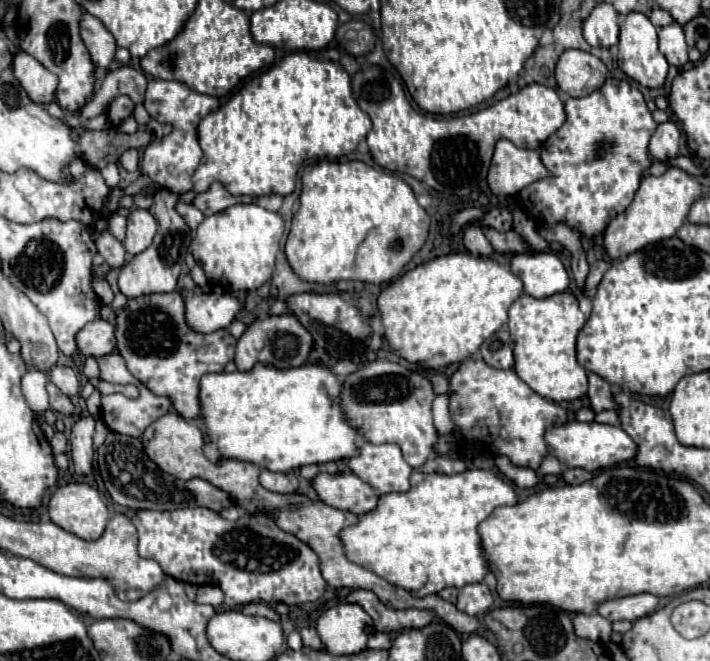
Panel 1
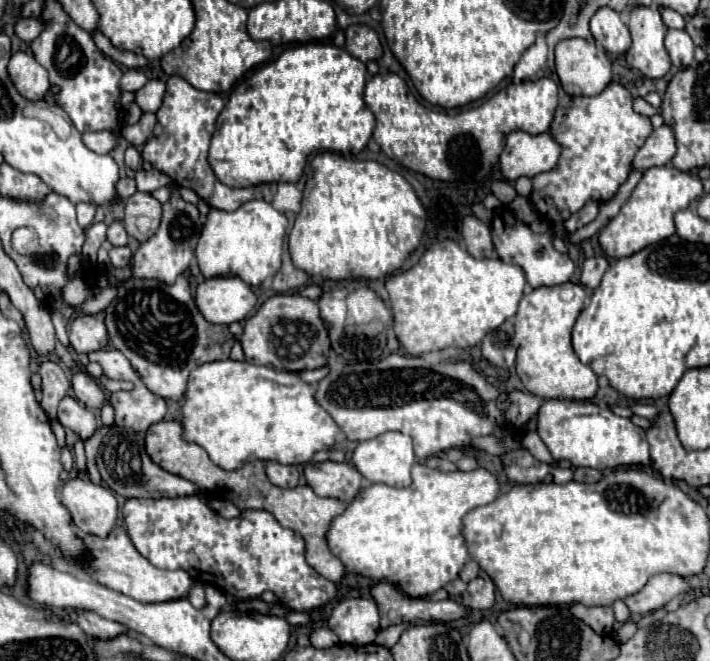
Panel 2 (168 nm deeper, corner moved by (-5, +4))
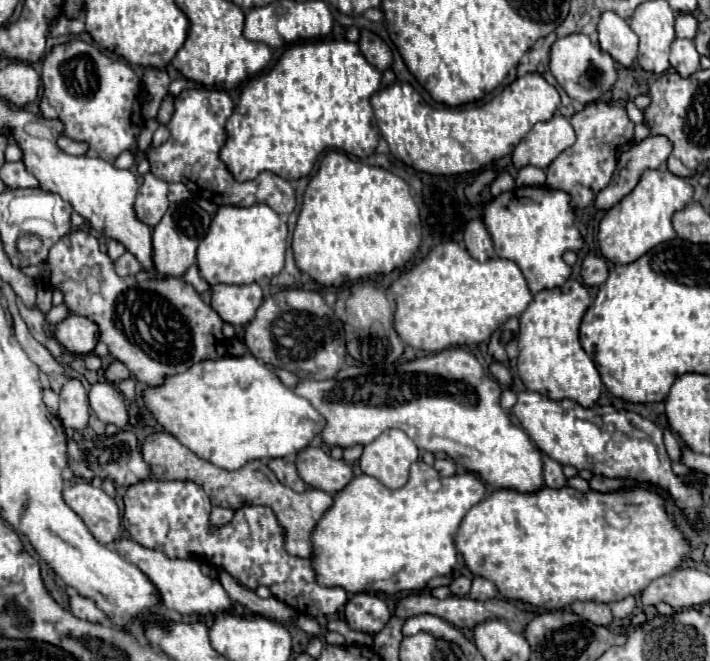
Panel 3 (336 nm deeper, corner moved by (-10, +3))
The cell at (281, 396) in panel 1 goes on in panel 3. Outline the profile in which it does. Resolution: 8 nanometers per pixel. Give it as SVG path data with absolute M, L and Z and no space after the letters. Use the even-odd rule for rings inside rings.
M252 355L200 361L200 365L192 365L184 373L164 377L164 385L146 387L142 391L142 399L164 431L172 433L198 457L204 457L222 469L240 469L244 463L254 459L292 457L300 449L308 447L324 427L322 415L304 397L296 395L290 387L284 387L280 379Z

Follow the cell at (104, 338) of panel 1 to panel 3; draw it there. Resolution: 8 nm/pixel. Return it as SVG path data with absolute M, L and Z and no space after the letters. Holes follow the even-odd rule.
M66 315L64 321L56 323L54 337L70 353L88 355L98 343L98 325L80 315Z

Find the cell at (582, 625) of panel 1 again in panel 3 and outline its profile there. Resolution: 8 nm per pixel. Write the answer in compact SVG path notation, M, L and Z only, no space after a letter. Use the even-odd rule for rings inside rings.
M574 601L572 603L572 611L580 617L584 617L586 621L592 621L594 625L610 625L612 623L612 611L608 605L604 603L582 603L582 601Z

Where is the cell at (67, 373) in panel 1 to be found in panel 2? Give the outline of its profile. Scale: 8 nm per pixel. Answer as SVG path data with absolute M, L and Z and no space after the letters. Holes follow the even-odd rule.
M83 370L73 374L71 386L73 386L73 392L75 392L77 400L83 402L87 408L101 408L101 404L103 404L103 400L105 400L105 392L103 392L103 388L101 388L95 380L91 380Z

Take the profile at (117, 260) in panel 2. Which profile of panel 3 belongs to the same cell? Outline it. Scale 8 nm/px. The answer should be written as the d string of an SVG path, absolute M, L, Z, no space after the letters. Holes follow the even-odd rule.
M124 253L116 263L114 263L114 267L116 267L116 273L120 275L120 277L128 277L128 275L136 275L136 273L140 273L140 263L138 263L138 259L132 255L132 253Z

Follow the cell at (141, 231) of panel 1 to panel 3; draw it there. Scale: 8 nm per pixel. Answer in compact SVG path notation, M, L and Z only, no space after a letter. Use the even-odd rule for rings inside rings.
M152 173L144 175L144 183L136 195L136 215L150 227L156 227L162 215L168 209L168 183L154 177Z

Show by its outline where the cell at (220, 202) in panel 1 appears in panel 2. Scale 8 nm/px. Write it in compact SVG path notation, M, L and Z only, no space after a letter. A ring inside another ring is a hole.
M171 76L167 80L167 92L165 92L163 104L157 110L157 120L163 124L165 134L148 140L143 146L141 156L153 168L167 174L175 184L195 190L205 202L209 202L211 208L231 212L253 198L263 198L267 202L271 202L271 198L277 190L277 184L259 184L259 186L249 186L243 190L229 188L229 186L221 184L215 178L215 174L211 172L211 168L207 164L207 150L209 150L211 134L215 132L215 120L217 120L219 112L223 110L223 106L225 106L225 102L219 94L191 88L191 84L187 84L181 76Z

